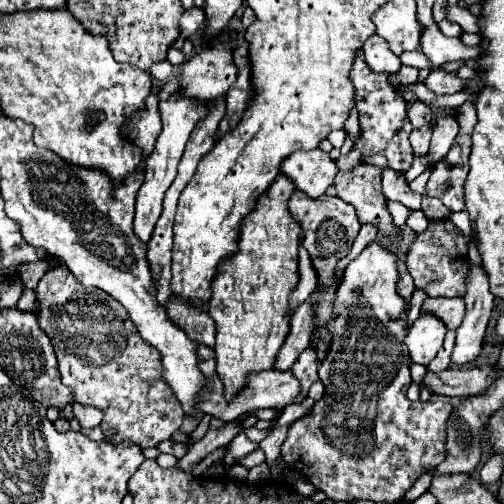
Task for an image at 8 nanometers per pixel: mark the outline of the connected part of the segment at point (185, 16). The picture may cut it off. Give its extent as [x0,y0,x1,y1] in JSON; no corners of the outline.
[180,7,204,37]

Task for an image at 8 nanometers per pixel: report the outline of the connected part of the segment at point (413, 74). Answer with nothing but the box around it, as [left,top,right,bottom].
[390,65,418,89]

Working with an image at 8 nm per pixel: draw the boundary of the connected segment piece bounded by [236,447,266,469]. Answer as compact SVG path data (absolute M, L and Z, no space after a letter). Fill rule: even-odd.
M260 447L254 449L252 453L248 453L246 457L242 457L242 459L236 461L236 465L242 465L246 469L252 469L254 465L262 465L262 463L266 463L266 455L264 455L264 451Z

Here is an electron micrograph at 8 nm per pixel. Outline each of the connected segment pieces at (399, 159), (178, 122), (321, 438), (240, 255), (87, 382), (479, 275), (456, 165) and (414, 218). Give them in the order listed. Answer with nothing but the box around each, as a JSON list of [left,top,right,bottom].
[[336,53,412,173],[134,93,208,243],[280,241,452,503],[208,173,300,397],[36,267,184,447],[450,265,494,365],[426,103,476,211],[406,211,428,233]]

